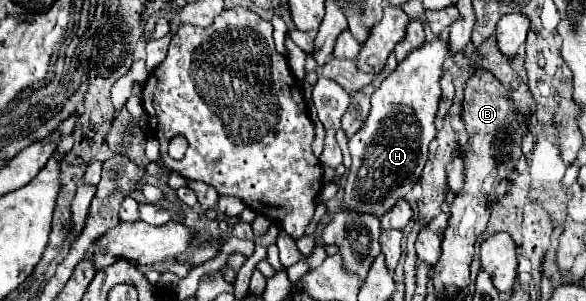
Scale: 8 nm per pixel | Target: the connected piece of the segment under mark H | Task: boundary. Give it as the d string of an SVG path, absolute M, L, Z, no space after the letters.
M441 37L425 41L421 49L411 51L371 95L371 111L365 125L349 137L353 165L345 177L343 205L357 213L375 217L391 211L419 181L427 163L429 143L435 139L435 117L441 99L439 79L443 63L449 55L449 45Z

